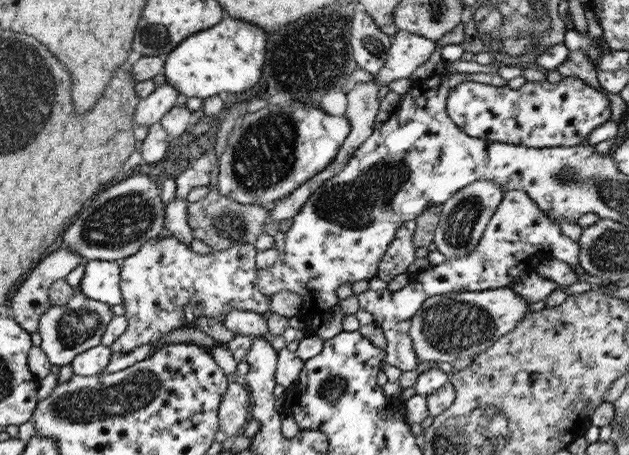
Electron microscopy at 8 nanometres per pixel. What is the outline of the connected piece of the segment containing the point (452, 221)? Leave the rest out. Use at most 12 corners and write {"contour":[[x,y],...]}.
{"contour":[[475,180],[442,205],[433,243],[447,261],[477,247],[503,188]]}

